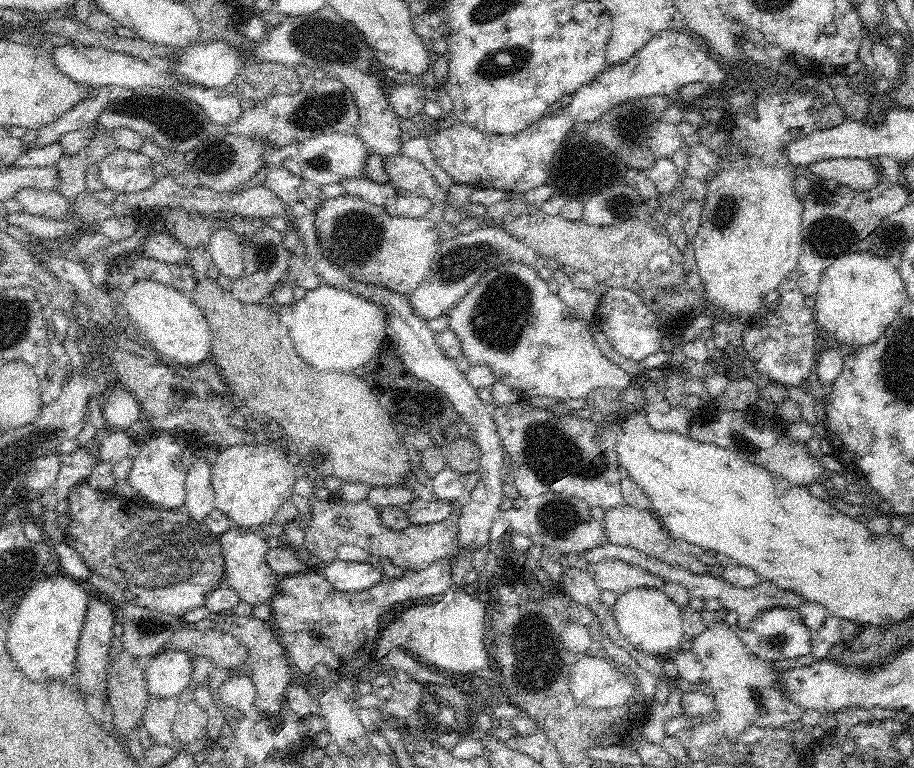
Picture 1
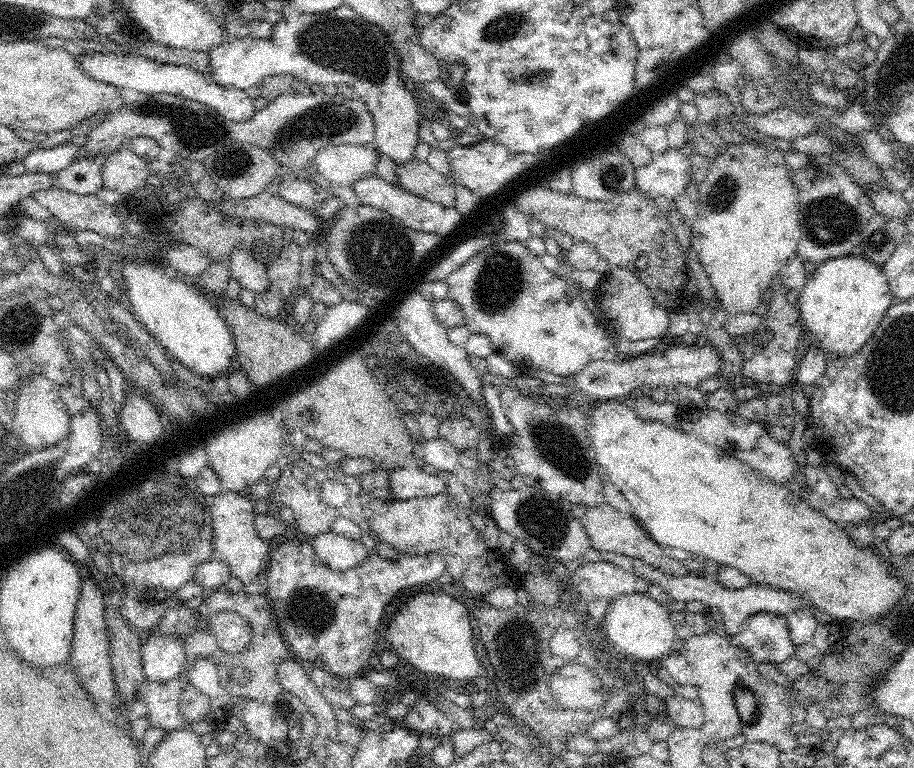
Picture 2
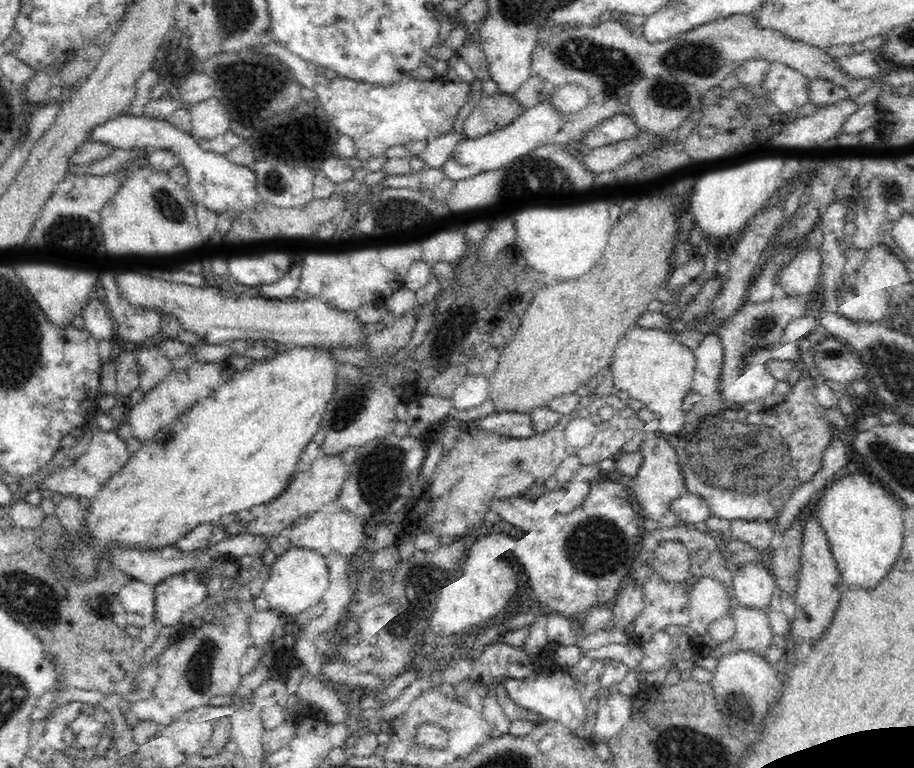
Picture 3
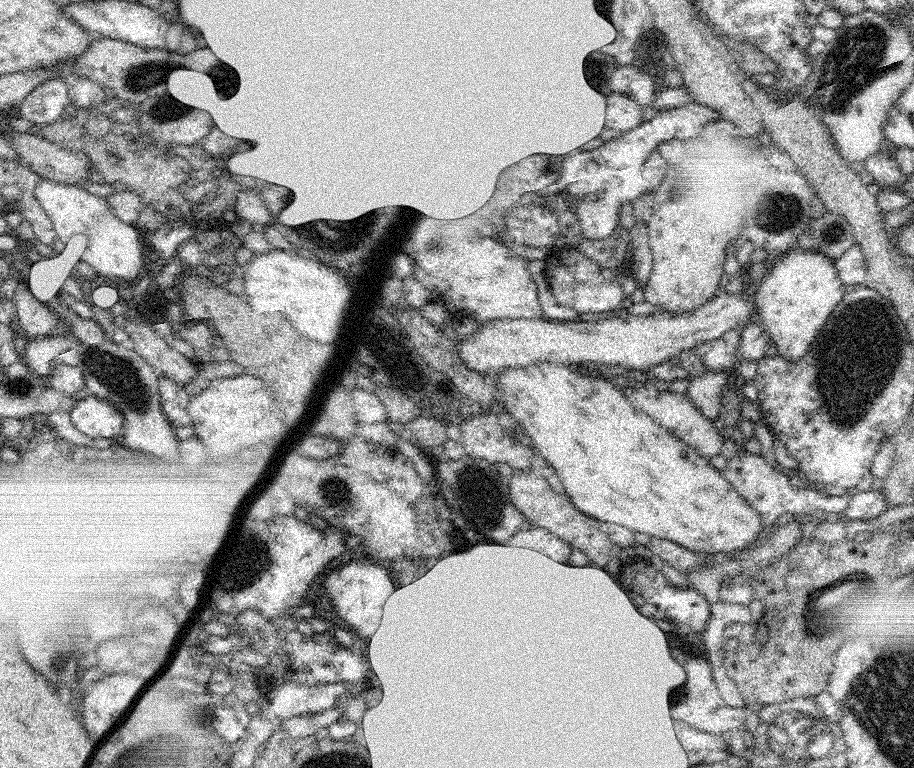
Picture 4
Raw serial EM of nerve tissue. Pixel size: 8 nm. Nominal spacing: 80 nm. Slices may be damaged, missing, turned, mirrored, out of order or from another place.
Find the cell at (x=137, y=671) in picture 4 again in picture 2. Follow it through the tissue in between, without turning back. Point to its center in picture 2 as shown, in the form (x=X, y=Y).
(x=163, y=702)

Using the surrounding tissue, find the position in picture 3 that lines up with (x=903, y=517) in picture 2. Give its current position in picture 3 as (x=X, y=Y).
(x=23, y=490)

